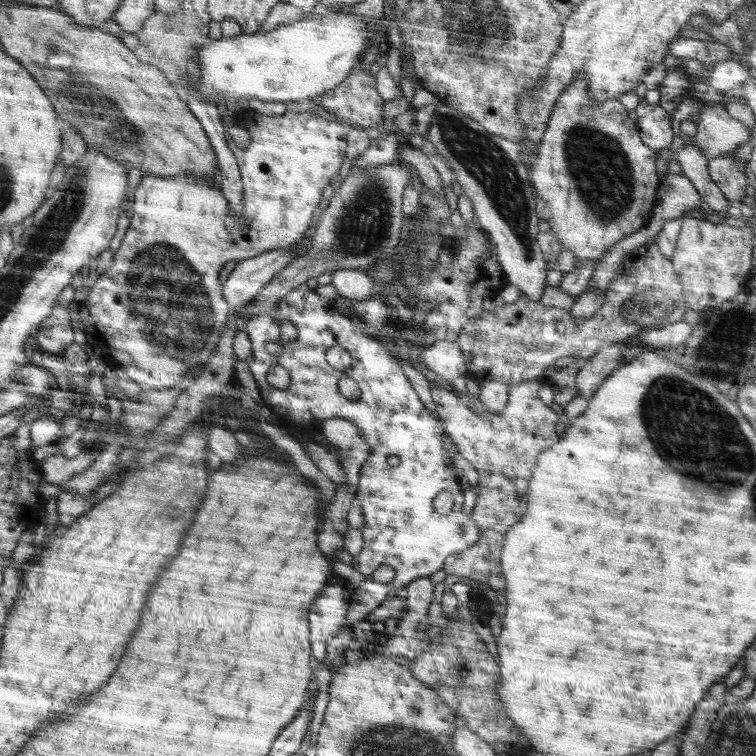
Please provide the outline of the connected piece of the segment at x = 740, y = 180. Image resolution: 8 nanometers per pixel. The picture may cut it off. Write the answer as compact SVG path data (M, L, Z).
M726 154L714 158L709 161L707 169L712 182L716 183L728 200L741 200L746 196L744 189L749 184L749 179L732 156Z

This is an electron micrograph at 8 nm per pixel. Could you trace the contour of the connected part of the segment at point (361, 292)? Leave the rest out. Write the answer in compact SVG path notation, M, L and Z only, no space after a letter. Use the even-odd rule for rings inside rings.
M348 268L335 270L331 276L334 288L343 298L349 299L351 304L356 300L368 300L376 292L373 280L365 271Z

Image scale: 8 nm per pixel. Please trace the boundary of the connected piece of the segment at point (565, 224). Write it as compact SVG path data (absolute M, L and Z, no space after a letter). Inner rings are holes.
M578 76L578 80L570 84L569 88L562 92L560 98L556 100L556 104L553 108L553 116L549 120L546 132L544 133L546 140L537 146L539 148L537 157L528 165L529 179L536 192L536 196L537 194L541 196L547 204L549 215L546 222L548 222L551 227L551 231L548 232L556 236L556 238L562 242L566 250L572 250L576 255L575 269L582 263L589 263L590 259L599 261L600 256L602 256L606 250L612 248L614 244L624 237L638 232L648 224L650 217L652 217L653 208L656 204L656 188L658 188L656 172L652 172L652 170L656 170L656 151L651 149L649 145L644 146L644 144L642 144L643 140L640 140L641 132L638 132L638 129L639 128L636 128L636 123L628 118L628 112L626 112L624 106L618 102L618 98L607 100L604 103L594 104L589 95L589 82L584 76Z

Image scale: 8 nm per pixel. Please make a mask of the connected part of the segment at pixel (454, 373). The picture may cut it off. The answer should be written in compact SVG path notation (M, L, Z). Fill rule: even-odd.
M440 340L424 350L424 362L431 375L436 374L446 384L469 374L470 365L466 365L462 353L456 340Z

